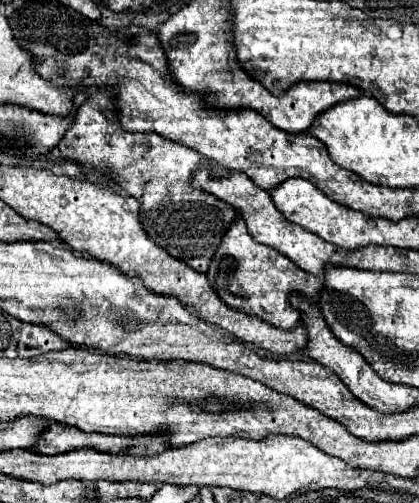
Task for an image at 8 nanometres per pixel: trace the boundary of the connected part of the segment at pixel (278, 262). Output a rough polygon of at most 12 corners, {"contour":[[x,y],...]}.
{"contour":[[241,215],[207,279],[231,309],[279,329],[299,311],[285,293],[317,299],[323,285],[253,241]]}

